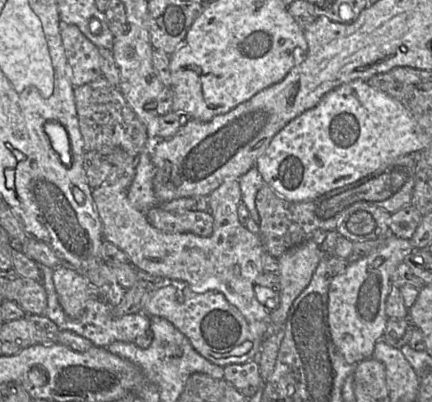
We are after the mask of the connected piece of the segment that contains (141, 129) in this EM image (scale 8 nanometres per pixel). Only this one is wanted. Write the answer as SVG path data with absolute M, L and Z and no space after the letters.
M98 78L95 81L75 87L74 97L85 153L102 146L121 148L135 158L142 153L148 144L147 129L118 88L113 87L104 78Z

